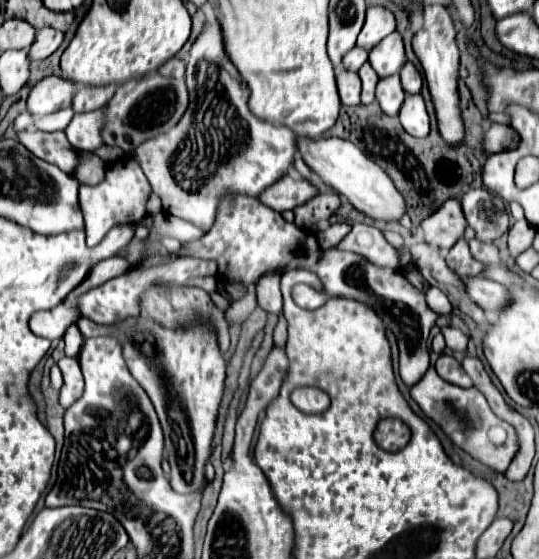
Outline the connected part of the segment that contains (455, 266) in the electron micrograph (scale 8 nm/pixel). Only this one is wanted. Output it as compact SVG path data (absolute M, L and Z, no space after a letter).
M459 239L459 241L449 249L445 261L447 261L447 267L449 267L453 273L461 275L461 277L481 275L481 271L483 271L483 267L485 267L483 263L479 263L479 261L475 261L475 259L471 257L469 245L467 245L465 239Z

